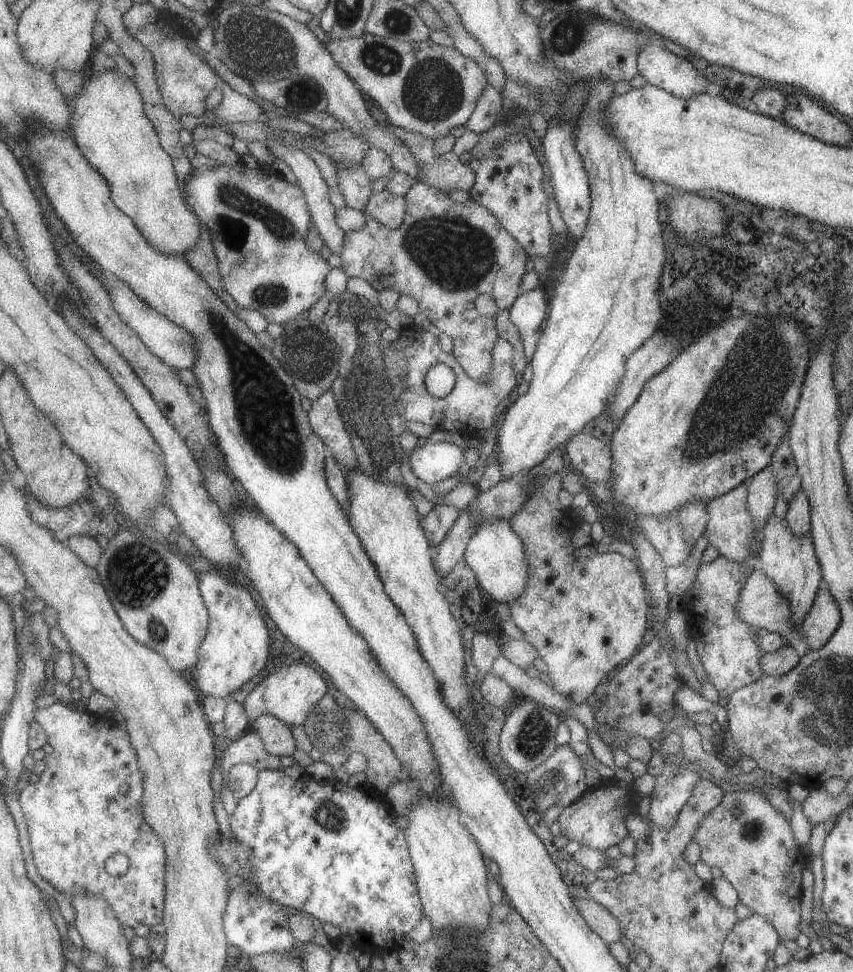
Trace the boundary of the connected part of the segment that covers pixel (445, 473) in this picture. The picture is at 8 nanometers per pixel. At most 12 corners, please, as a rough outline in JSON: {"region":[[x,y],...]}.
{"region":[[447,442],[413,446],[413,475],[430,486],[458,474],[463,450]]}

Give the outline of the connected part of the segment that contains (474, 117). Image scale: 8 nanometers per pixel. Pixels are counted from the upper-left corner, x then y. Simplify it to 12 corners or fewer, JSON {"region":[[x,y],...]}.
{"region":[[487,84],[464,127],[477,135],[495,126],[500,93]]}

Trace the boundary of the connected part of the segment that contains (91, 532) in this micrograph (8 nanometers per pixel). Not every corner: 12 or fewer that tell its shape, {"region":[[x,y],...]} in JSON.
{"region":[[29,488],[29,512],[57,540],[109,535],[95,506],[85,498],[49,508]]}

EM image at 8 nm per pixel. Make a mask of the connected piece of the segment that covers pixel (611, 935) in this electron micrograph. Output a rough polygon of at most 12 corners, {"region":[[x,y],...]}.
{"region":[[593,898],[573,899],[586,926],[605,942],[623,941],[617,920]]}

